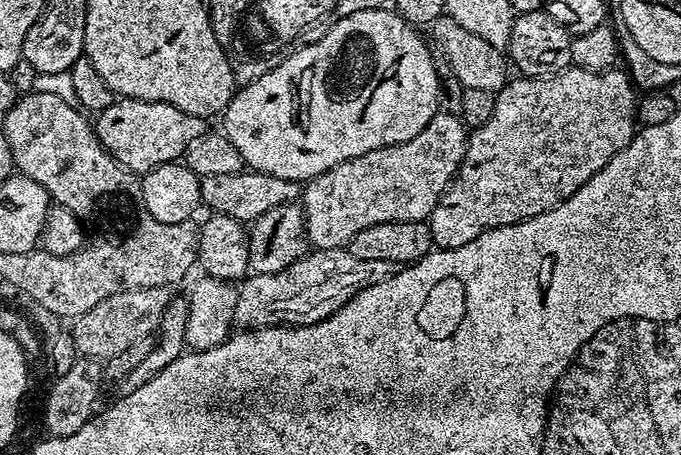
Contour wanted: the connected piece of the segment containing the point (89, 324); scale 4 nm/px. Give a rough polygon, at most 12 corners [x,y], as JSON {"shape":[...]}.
{"shape":[[168,288],[110,294],[71,321],[81,357],[107,362],[152,336]]}

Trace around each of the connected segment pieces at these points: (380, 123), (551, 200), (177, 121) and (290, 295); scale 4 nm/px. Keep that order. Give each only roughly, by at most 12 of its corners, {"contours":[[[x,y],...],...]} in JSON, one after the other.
{"contours":[[[383,7],[243,85],[222,131],[307,182],[440,108],[429,45]],[[627,71],[509,79],[436,248],[558,206],[638,131]],[[113,99],[95,117],[114,159],[143,174],[179,161],[205,117]],[[318,248],[239,281],[237,329],[317,324],[394,262]]]}

